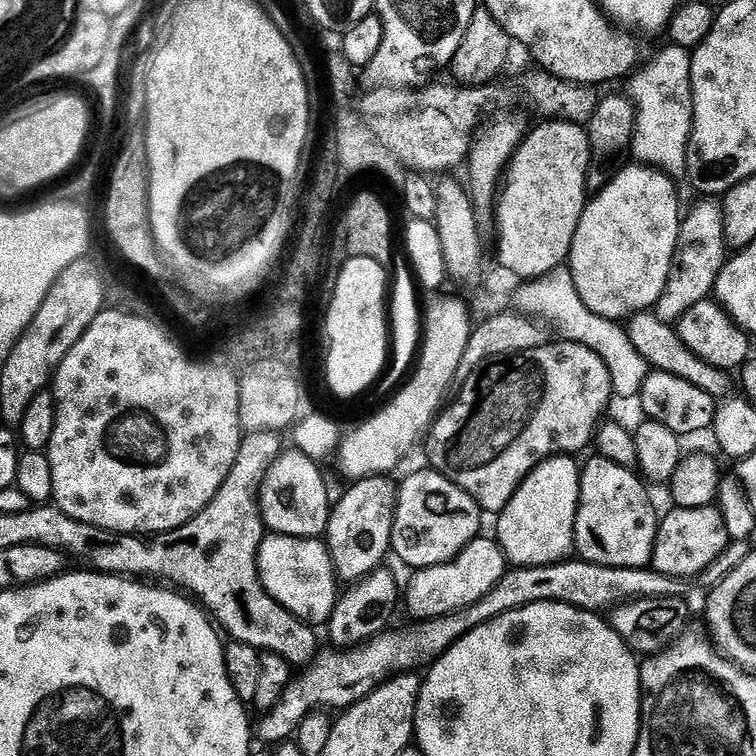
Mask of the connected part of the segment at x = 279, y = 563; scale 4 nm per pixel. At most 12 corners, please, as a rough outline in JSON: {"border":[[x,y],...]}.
{"border":[[265,535],[260,581],[291,616],[327,625],[338,577],[327,543]]}

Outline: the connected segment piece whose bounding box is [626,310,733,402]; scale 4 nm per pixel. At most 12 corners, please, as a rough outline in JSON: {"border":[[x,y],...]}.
{"border":[[655,311],[626,327],[649,369],[691,382],[710,398],[733,395],[733,377],[702,362]]}

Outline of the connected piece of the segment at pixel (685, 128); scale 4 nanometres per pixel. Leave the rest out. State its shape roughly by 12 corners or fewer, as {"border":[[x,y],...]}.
{"border":[[692,52],[631,77],[639,163],[676,178],[692,137]]}

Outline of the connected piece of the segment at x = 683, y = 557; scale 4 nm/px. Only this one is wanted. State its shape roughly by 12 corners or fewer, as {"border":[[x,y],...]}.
{"border":[[673,507],[651,567],[699,577],[729,546],[723,511]]}

